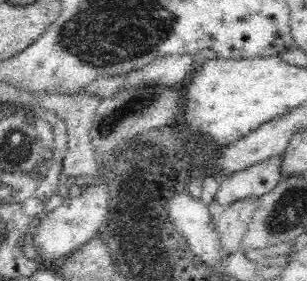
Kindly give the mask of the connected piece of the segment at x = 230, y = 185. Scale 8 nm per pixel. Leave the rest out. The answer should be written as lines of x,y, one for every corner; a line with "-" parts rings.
282,155
254,164
246,170
234,172
232,176
219,178
215,204
225,209
236,200
268,194
281,181
280,166
282,166

